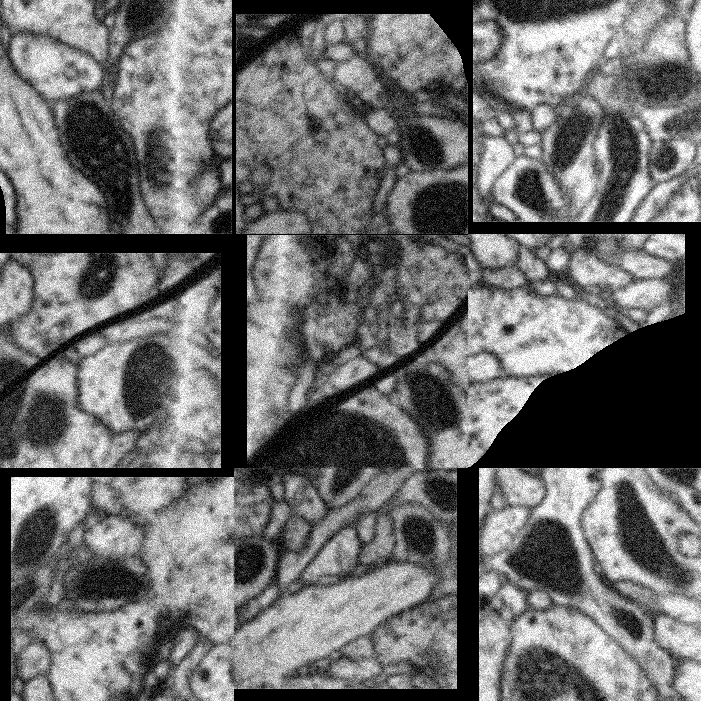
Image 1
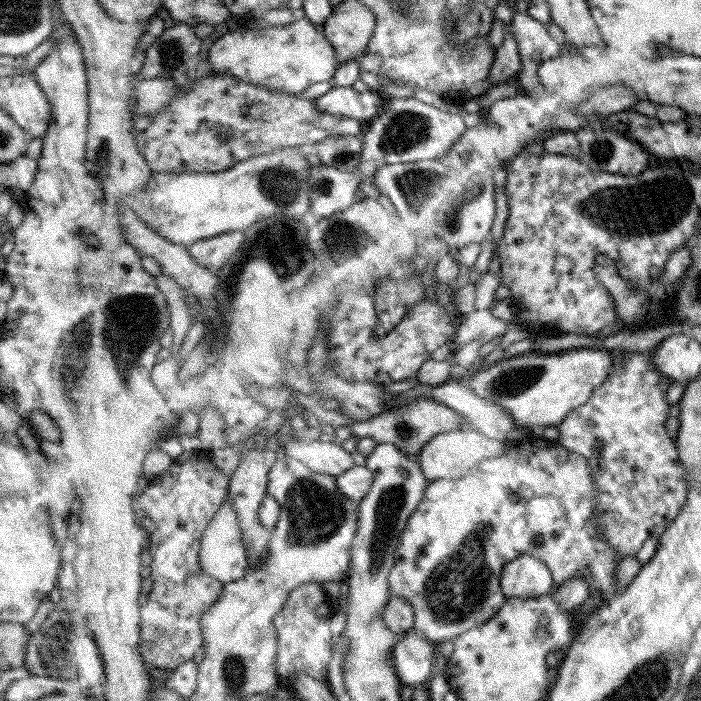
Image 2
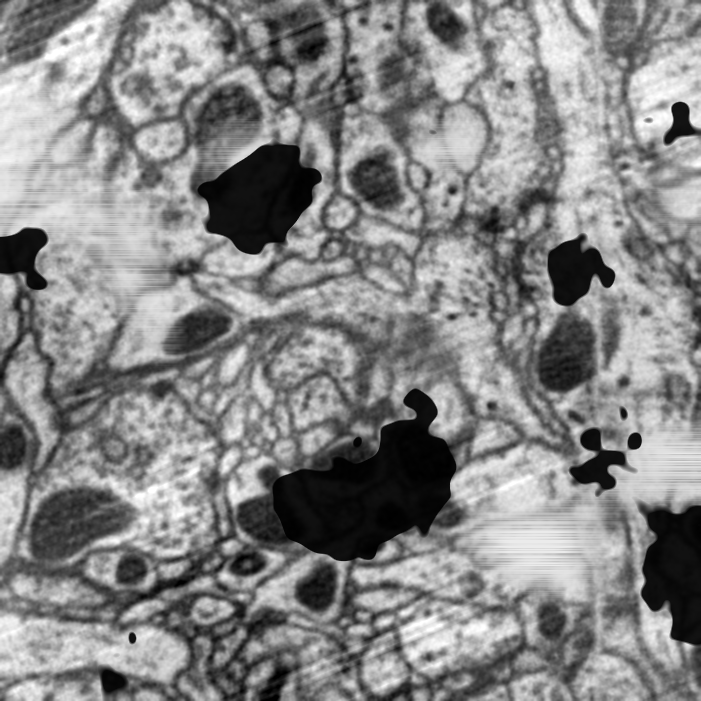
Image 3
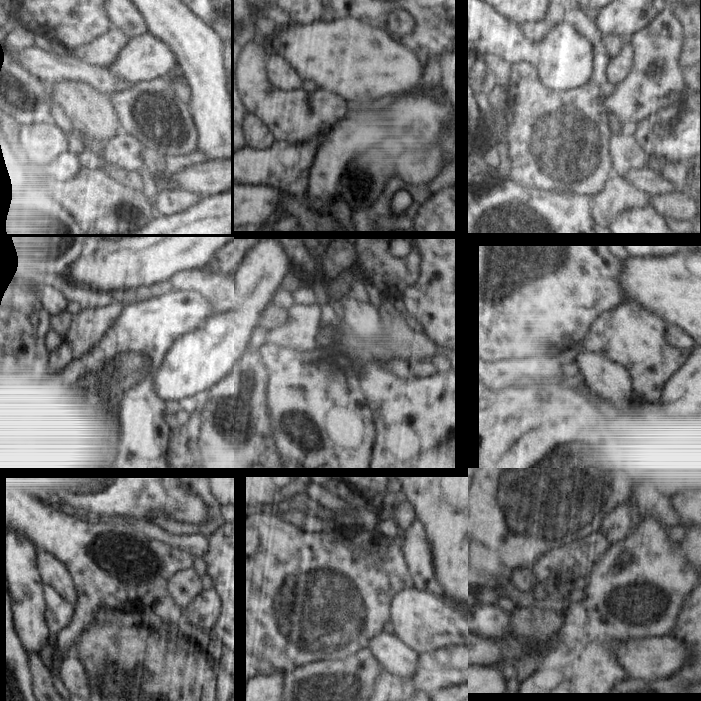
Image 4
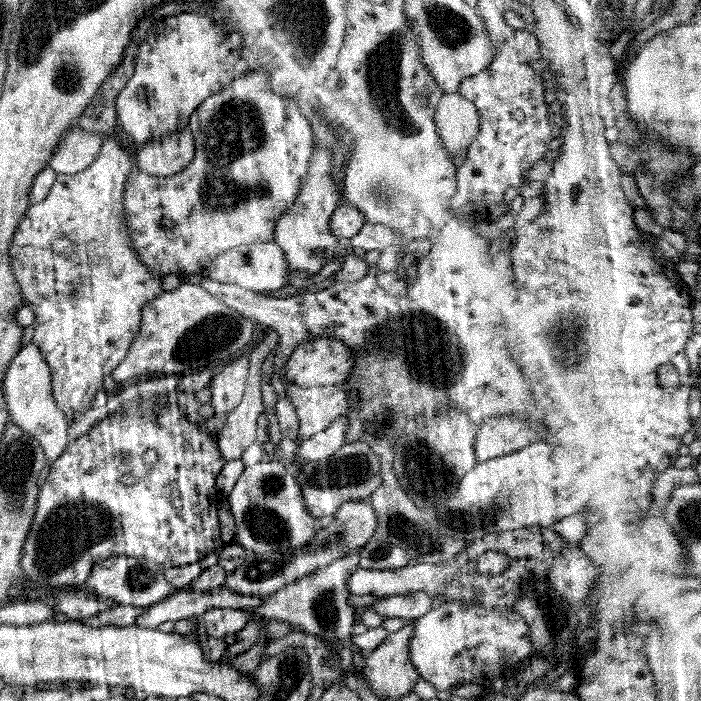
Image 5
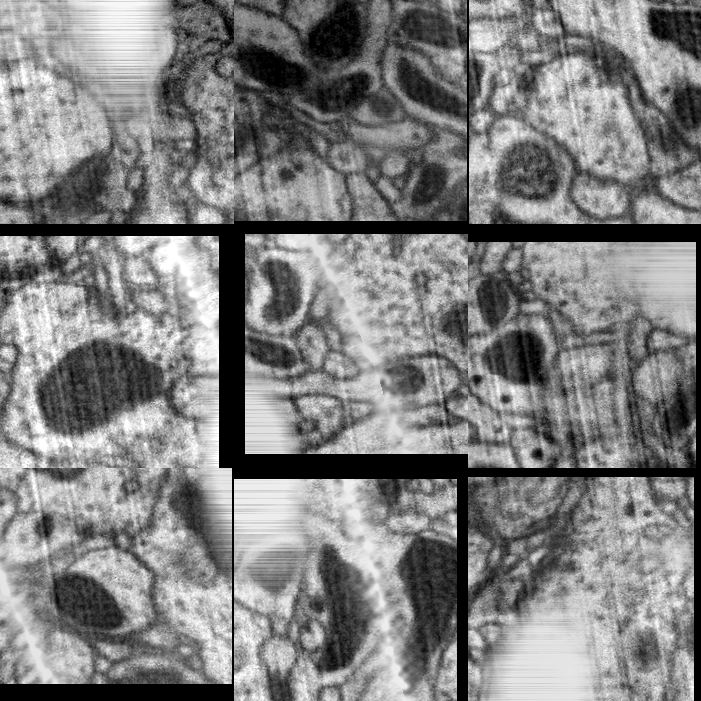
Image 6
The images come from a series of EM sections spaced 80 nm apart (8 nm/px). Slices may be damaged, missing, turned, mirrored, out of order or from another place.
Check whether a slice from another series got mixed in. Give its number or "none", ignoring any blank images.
4

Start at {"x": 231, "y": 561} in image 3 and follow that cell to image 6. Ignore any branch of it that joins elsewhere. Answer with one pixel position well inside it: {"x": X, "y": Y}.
{"x": 408, "y": 75}

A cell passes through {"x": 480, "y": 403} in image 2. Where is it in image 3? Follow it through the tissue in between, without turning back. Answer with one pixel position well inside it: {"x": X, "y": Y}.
{"x": 445, "y": 324}

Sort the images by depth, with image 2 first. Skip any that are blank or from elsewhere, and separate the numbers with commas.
2, 3, 5, 6, 1

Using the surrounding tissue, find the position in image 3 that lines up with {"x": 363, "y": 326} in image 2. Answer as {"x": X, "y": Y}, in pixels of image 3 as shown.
{"x": 347, "y": 370}

